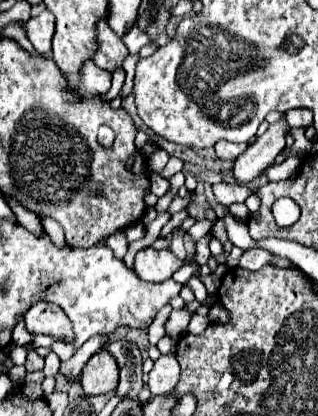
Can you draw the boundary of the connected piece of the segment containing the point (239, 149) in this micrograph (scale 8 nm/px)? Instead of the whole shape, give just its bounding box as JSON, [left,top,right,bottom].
[214,140,248,162]

